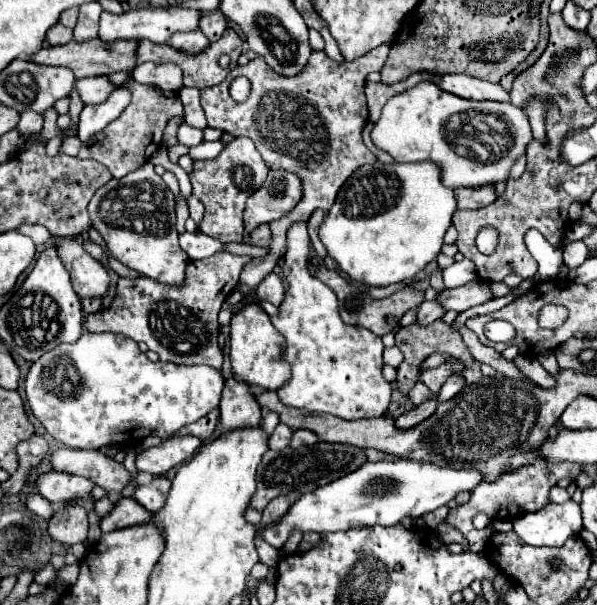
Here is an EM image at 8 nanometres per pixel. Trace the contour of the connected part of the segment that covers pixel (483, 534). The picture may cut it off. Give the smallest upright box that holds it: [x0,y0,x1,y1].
[446,460,580,553]

